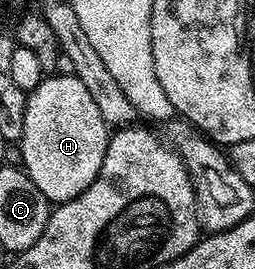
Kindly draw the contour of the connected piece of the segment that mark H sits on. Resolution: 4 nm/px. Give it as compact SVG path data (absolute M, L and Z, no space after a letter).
M50 73L43 78L40 85L26 96L24 109L24 133L20 140L22 147L21 166L27 177L35 183L40 193L49 199L51 204L57 205L84 193L92 181L100 173L104 165L106 150L110 144L111 128L104 121L100 109L96 109L96 101L92 101L92 93L73 73Z

